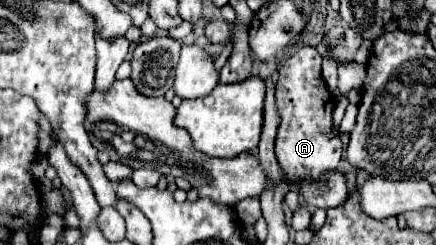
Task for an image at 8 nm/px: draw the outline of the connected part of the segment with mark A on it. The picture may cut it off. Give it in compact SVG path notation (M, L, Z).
M310 45L300 47L292 57L280 67L280 77L276 83L276 103L280 111L280 129L276 137L276 157L286 171L286 175L322 175L338 167L342 157L342 143L336 137L330 137L332 131L332 111L336 97L330 93L326 81L320 73L322 57Z

